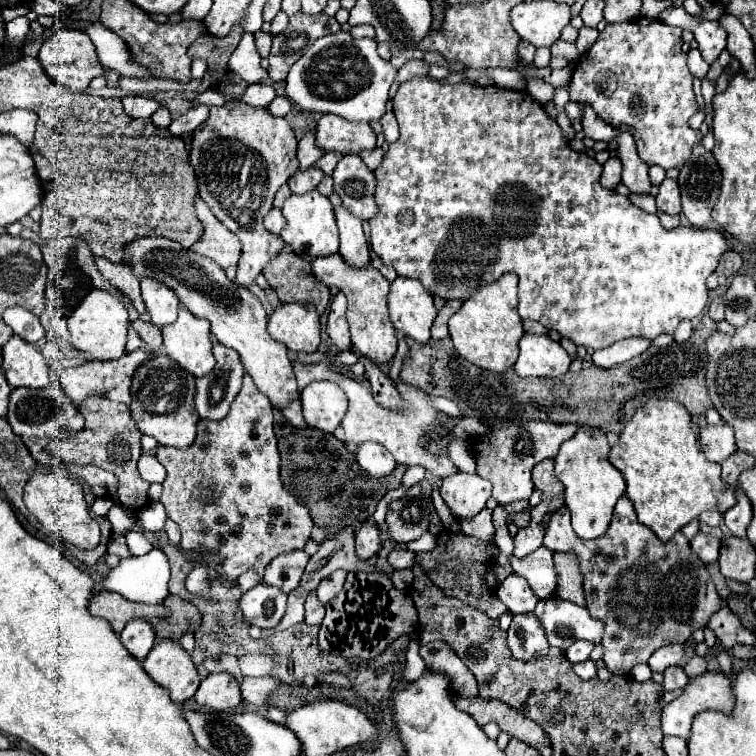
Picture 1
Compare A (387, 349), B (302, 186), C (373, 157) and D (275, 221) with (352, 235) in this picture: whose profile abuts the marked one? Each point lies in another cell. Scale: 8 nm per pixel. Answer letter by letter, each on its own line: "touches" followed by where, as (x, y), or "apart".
A: touches (350, 264)
B: apart
C: apart
D: apart

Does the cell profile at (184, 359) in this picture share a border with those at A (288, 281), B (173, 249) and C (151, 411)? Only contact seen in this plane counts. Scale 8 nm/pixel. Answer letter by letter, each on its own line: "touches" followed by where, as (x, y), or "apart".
A: apart
B: touches (197, 316)
C: touches (178, 364)

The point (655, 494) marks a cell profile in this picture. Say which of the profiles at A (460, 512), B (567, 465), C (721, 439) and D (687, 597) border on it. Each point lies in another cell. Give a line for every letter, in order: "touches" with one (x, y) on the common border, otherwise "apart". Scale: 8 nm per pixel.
A: apart
B: touches (618, 469)
C: touches (703, 451)
D: touches (645, 524)

